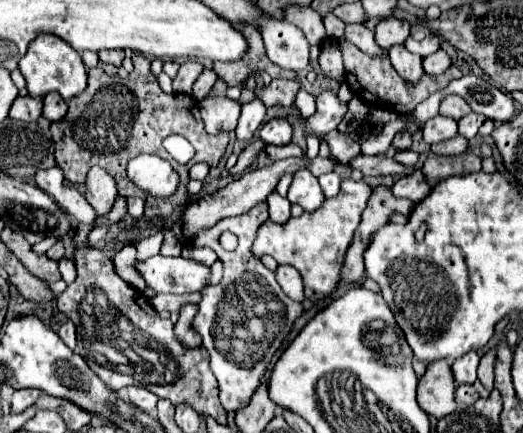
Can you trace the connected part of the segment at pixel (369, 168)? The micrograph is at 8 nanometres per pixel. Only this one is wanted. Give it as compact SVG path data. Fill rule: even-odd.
M358 155L354 161L350 161L350 167L352 169L360 169L364 175L368 177L386 177L386 175L410 175L416 167L408 167L408 165L402 165L390 157L382 157L382 155L376 155L376 157L366 157L366 155Z

